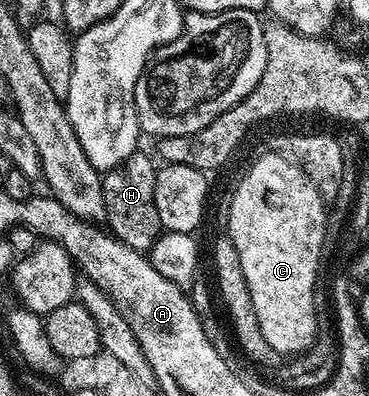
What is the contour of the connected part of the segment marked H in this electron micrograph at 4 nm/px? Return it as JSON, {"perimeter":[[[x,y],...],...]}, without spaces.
{"perimeter":[[[135,152],[128,160],[114,170],[102,174],[102,191],[106,209],[105,225],[115,238],[119,238],[128,248],[149,251],[158,235],[163,233],[162,221],[156,212],[156,176],[155,159],[143,152]]]}

